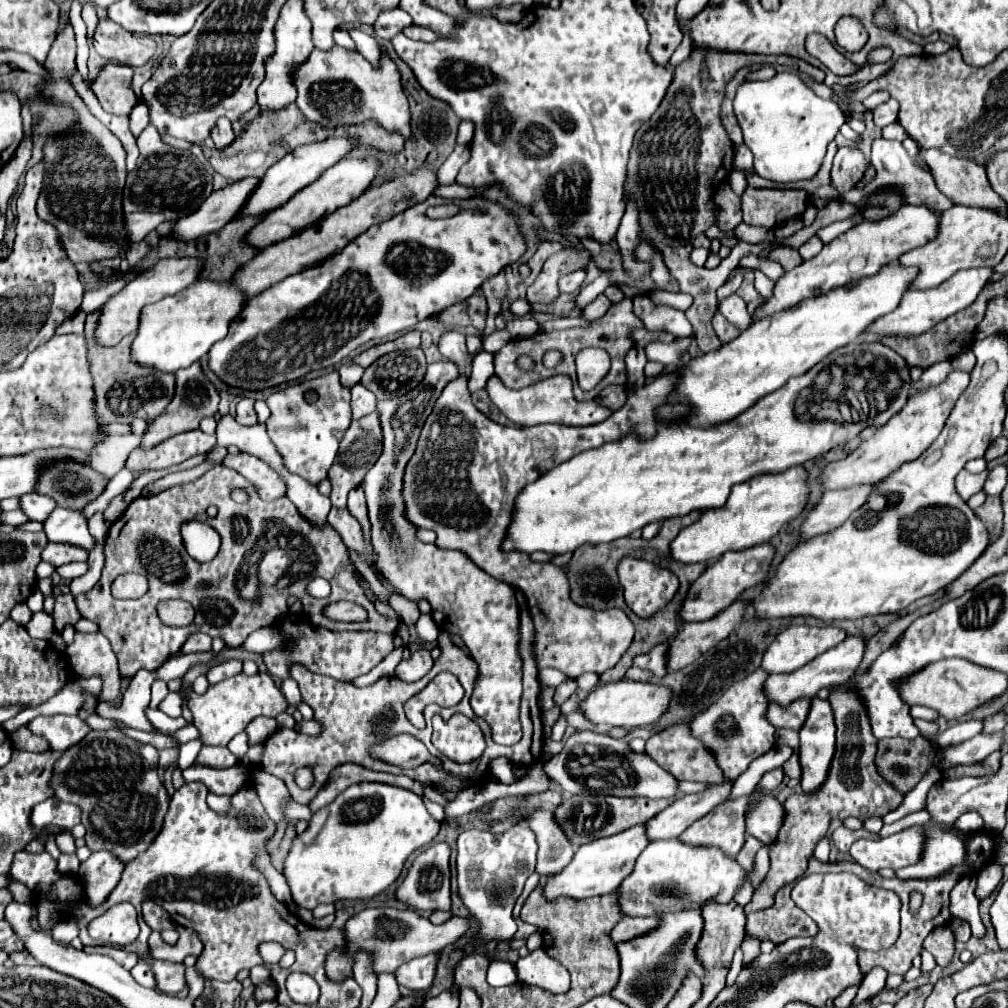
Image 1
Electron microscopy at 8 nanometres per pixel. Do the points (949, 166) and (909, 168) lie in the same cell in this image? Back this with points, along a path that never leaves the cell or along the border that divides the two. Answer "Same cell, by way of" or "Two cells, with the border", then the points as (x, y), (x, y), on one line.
Two cells, with the border (916, 158), (918, 162), (924, 164), (931, 172), (937, 189), (954, 204)

